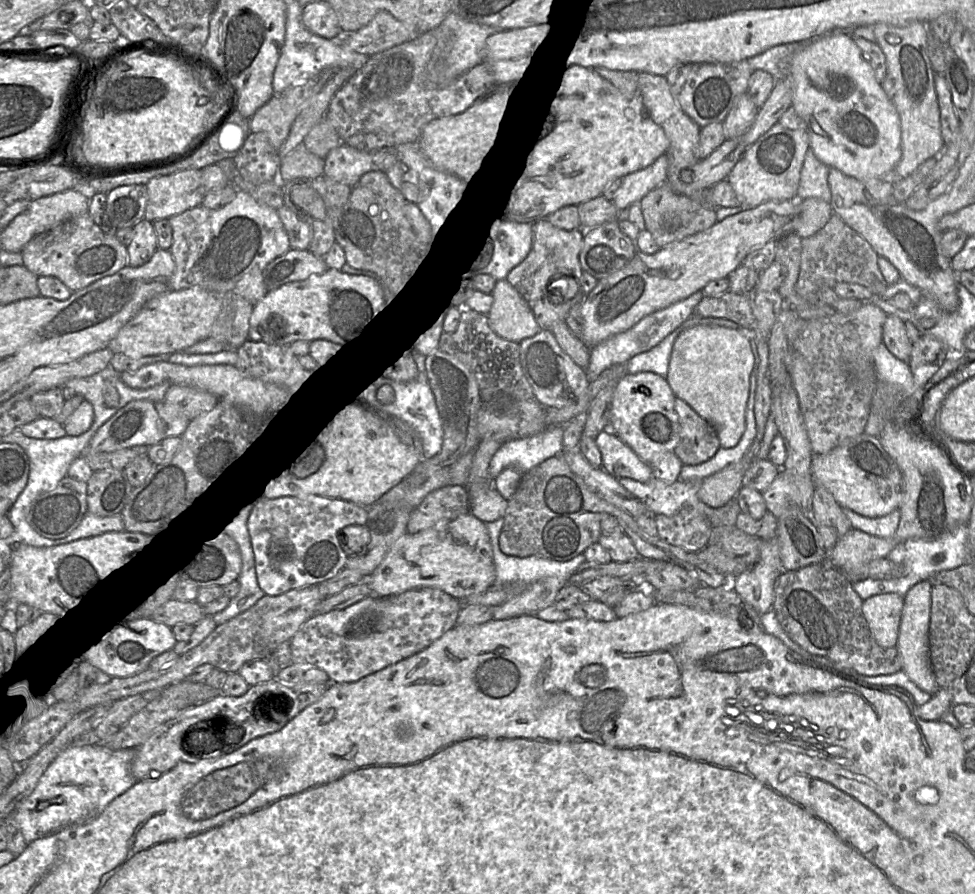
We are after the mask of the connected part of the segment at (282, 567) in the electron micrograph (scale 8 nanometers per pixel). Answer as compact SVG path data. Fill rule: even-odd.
M307 496L262 500L249 524L259 587L265 595L278 596L335 577L347 561L339 543L339 532L349 525L366 525L367 520L367 507L339 499Z

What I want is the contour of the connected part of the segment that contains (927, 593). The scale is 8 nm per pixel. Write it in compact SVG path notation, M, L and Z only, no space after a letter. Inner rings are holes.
M928 580L921 581L906 593L896 648L901 658L902 670L921 690L934 695L940 688L935 680L929 651L932 584Z

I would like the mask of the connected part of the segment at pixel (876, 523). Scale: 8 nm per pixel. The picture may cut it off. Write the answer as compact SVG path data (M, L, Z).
M850 509L843 510L852 529L880 538L893 537L900 522L899 509L895 509L885 516L876 518L862 516Z

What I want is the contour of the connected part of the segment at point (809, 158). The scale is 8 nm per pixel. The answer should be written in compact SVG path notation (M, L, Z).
M809 148L806 152L800 173L797 198L818 198L831 203L831 190L828 184L830 168L819 161Z

